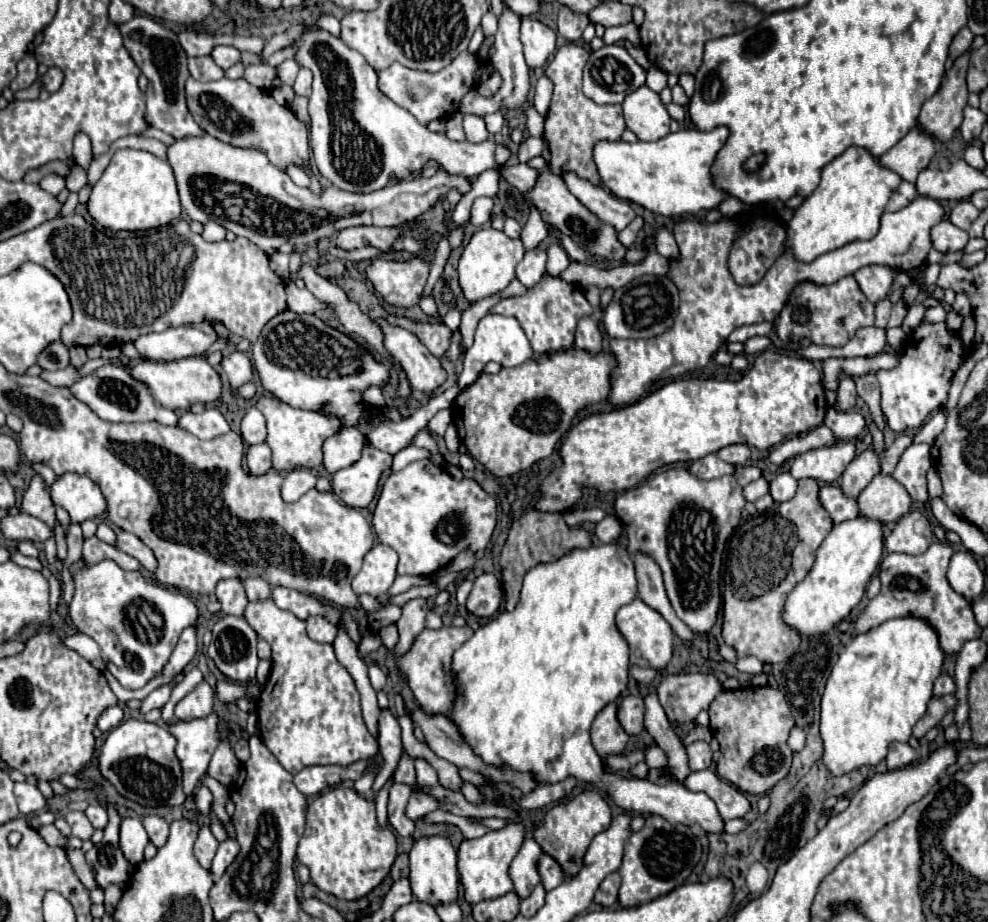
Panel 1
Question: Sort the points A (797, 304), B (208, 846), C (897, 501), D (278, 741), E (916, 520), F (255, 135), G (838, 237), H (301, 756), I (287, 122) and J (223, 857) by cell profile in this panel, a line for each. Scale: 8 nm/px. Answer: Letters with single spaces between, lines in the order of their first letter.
A
B
C
D H
E
F I
G
J

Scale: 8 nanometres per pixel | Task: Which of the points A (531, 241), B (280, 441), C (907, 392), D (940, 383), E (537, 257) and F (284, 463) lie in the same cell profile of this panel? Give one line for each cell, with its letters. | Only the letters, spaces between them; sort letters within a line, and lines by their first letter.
A
B F
C D
E

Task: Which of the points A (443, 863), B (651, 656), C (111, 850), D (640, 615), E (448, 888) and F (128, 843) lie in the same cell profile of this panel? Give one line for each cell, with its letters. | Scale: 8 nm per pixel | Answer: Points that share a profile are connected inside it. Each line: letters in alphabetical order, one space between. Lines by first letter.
A E
B D
C
F

